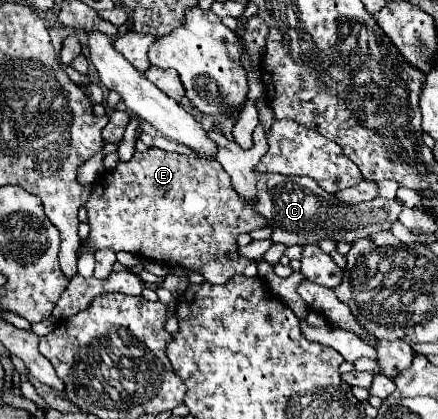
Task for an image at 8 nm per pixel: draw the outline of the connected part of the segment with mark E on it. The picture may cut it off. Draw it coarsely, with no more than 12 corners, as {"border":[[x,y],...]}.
{"border":[[155,147],[105,171],[77,255],[257,275],[267,227],[215,159]]}

